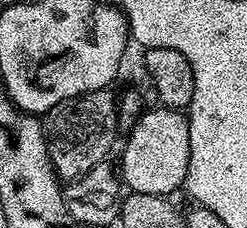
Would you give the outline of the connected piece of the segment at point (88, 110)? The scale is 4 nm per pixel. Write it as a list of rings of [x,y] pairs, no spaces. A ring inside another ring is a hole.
[[[111,89],[90,91],[59,103],[42,116],[43,136],[47,142],[49,161],[55,174],[63,181],[74,181],[104,162],[115,143],[119,131],[117,113],[119,104],[116,92]]]

